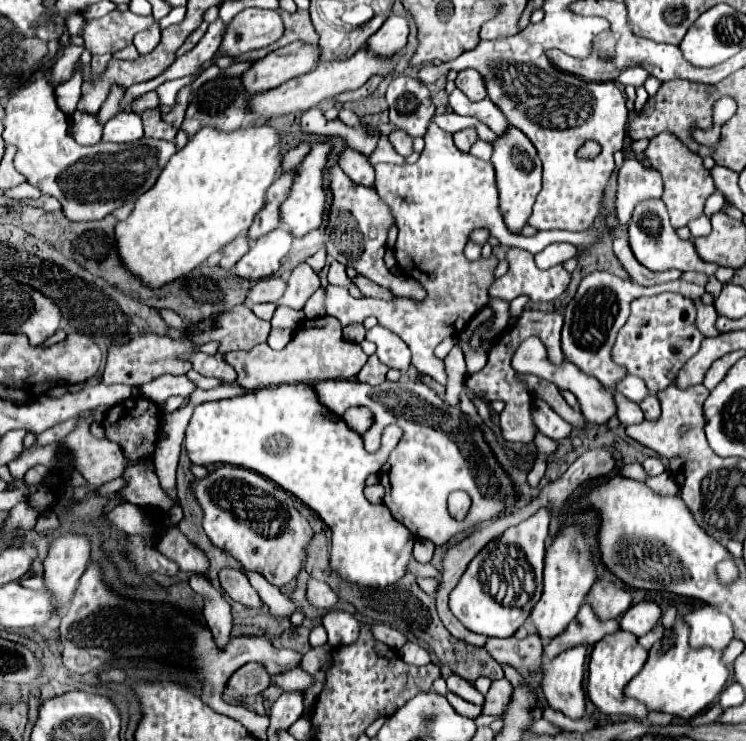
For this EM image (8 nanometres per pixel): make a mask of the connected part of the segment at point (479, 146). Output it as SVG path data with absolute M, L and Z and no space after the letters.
M478 140L478 142L470 148L470 154L476 156L476 158L480 158L480 160L490 160L490 156L492 156L492 144Z

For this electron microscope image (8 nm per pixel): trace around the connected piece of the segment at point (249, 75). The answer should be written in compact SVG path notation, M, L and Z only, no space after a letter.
M290 42L284 48L278 48L264 56L262 60L254 62L246 74L242 74L242 84L250 94L264 92L276 88L290 78L302 76L314 70L320 62L320 48L318 44L304 44L304 42Z

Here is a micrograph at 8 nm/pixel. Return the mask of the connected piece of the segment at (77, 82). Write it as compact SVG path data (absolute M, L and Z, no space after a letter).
M76 74L76 76L72 76L68 82L64 82L60 88L56 88L58 106L60 106L68 116L72 116L72 114L76 112L76 104L78 104L78 98L80 98L80 86L82 86L82 76Z

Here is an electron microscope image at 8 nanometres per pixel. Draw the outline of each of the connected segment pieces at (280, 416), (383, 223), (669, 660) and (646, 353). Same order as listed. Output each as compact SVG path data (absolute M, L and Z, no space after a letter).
M282 384L238 398L198 404L186 428L184 446L192 464L242 466L270 478L286 492L298 496L332 530L330 570L340 580L356 586L386 588L388 584L394 584L398 578L402 578L402 574L406 572L406 564L412 558L414 536L410 536L404 524L394 520L386 505L372 504L364 498L364 482L370 474L379 472L400 438L402 430L396 424L390 424L382 432L380 449L374 453L366 452L362 446L362 436L350 430L340 416L322 406L310 384Z
M340 166L332 168L332 182L330 182L334 202L330 208L330 222L326 226L328 236L328 256L338 260L344 266L354 268L358 274L366 276L368 280L376 282L378 286L384 286L392 290L396 296L408 296L416 300L426 298L426 290L422 284L416 284L414 278L408 276L394 276L386 264L384 264L384 252L386 252L386 232L390 224L394 224L394 218L388 210L388 206L378 198L374 188L364 188L348 180L348 176L342 172Z
M684 618L676 620L672 628L666 628L662 640L650 648L650 656L642 672L626 686L626 696L644 702L648 710L670 712L684 720L708 708L724 690L730 678L730 670L722 662L722 650L690 648L688 636L690 626L686 626Z
M658 294L648 298L636 298L632 302L630 316L626 324L620 328L616 344L612 348L612 360L628 370L628 374L634 374L646 382L646 388L650 394L658 394L660 390L666 390L678 370L686 364L688 358L692 358L704 336L694 328L696 320L696 308L690 298L684 298L680 294Z

